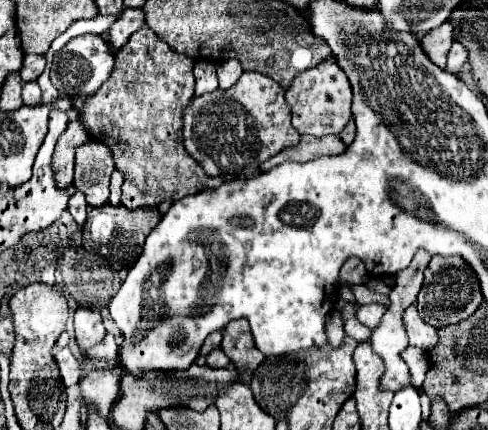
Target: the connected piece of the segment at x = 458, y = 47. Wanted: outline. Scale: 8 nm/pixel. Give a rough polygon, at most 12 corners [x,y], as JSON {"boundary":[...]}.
{"boundary":[[454,41],[448,53],[446,71],[458,73],[468,59],[462,43]]}

